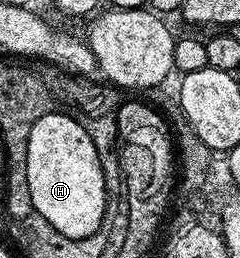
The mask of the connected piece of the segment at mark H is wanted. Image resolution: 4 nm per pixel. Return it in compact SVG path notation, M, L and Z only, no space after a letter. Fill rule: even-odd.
M68 112L44 113L31 127L29 141L25 144L25 184L31 191L31 203L35 203L35 211L39 211L39 215L43 215L43 219L47 219L55 231L71 239L83 239L102 228L101 220L105 217L104 172L106 170L91 135Z

